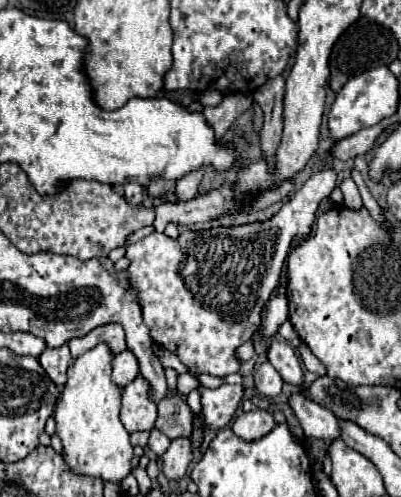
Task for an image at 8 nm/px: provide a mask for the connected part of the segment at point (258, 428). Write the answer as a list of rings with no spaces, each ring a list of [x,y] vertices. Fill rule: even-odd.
[[[261,408],[251,410],[251,412],[241,412],[241,414],[235,418],[235,422],[231,424],[233,432],[235,432],[239,438],[247,440],[247,442],[263,438],[265,434],[269,434],[269,432],[273,430],[273,426],[275,426],[273,414],[267,412],[267,410],[261,410]]]

